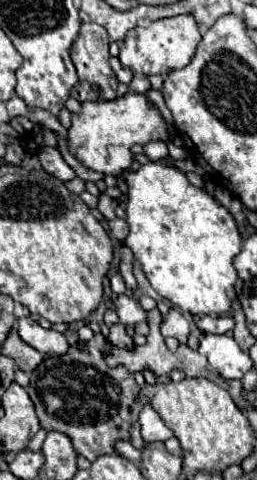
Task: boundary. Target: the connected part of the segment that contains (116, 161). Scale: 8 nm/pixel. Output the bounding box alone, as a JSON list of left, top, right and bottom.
[68,93,168,175]

